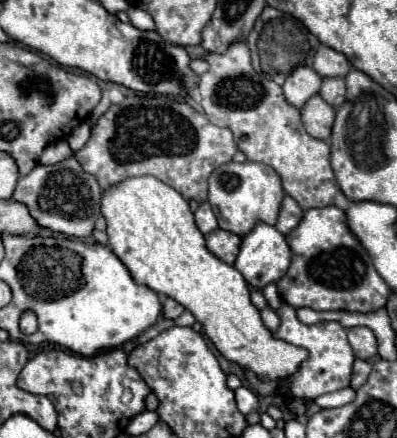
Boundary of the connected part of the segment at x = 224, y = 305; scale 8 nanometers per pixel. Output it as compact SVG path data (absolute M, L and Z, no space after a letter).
M151 175L127 177L101 193L101 213L107 221L109 247L129 269L135 283L147 285L155 293L167 295L181 303L187 311L191 311L193 317L201 323L204 335L225 359L235 361L261 379L285 379L293 371L297 371L299 363L307 357L307 351L301 347L293 347L281 339L273 339L271 331L263 325L259 311L249 299L249 289L243 275L235 267L221 263L221 259L207 251L205 237L201 231L197 231L187 201L173 187Z

